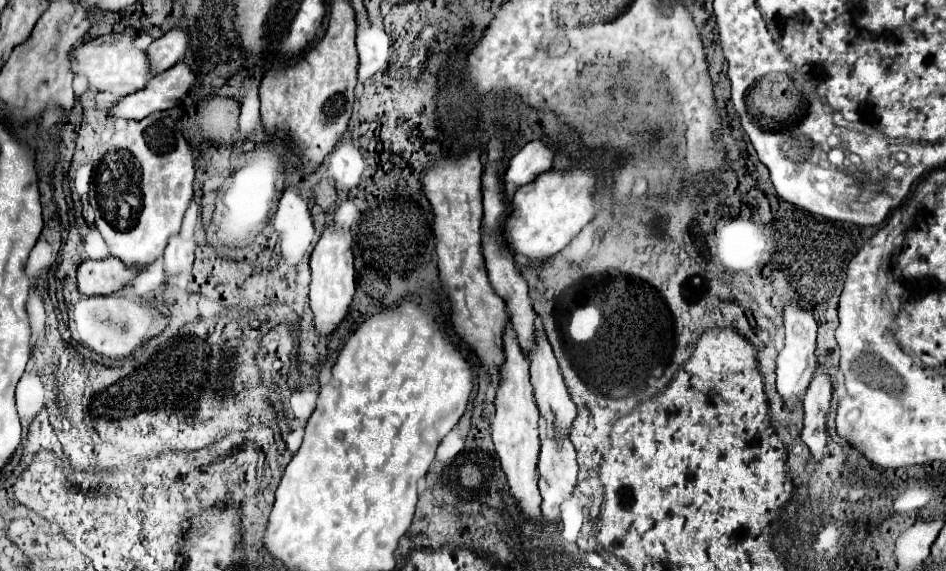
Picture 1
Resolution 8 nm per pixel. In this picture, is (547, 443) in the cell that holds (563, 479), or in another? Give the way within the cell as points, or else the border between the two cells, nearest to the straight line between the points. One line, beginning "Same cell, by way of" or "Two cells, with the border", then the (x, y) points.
Same cell, by way of (556, 461)

